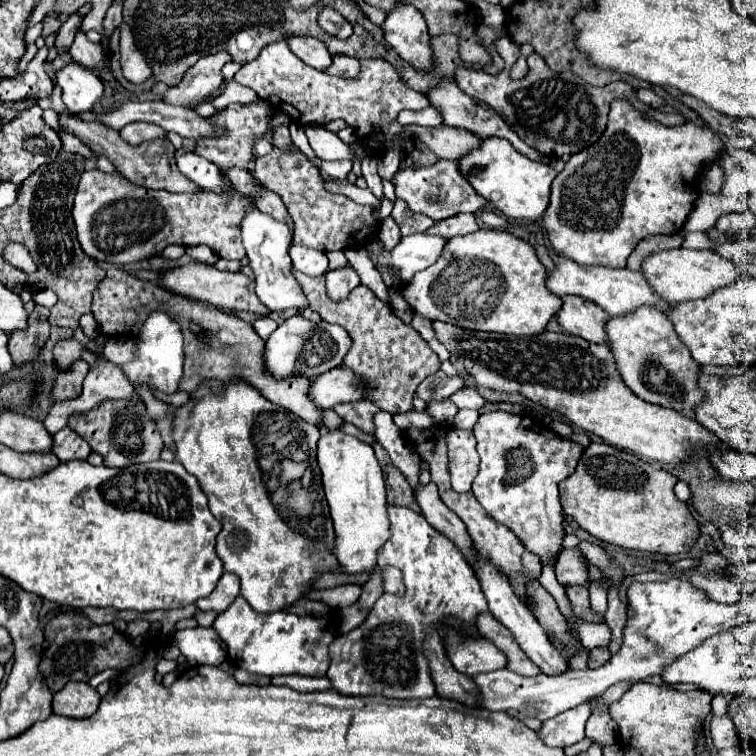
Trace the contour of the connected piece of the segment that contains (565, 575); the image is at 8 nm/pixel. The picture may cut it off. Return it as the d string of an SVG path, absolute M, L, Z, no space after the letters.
M564 549L556 561L556 577L562 585L584 585L588 583L586 557L580 549Z

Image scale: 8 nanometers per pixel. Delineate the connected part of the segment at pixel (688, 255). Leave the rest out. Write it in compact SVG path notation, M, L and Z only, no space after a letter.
M670 249L650 255L642 265L642 275L654 291L664 297L670 303L682 303L690 299L702 299L712 295L716 289L736 283L738 279L746 277L746 271L740 265L734 265L732 261L720 257L714 251L698 251L698 249Z

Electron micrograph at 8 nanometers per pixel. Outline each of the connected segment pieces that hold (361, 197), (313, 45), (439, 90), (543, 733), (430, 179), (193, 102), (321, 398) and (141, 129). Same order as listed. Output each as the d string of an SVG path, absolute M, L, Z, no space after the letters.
M330 179L330 181L326 181L326 189L330 193L342 193L358 204L374 207L380 207L381 204L380 200L376 199L369 189L361 189L350 183L336 183L336 181Z
M292 37L288 41L294 55L298 55L306 65L324 71L332 63L332 55L326 53L326 45L314 37Z
M444 81L444 83L438 85L436 89L432 89L432 91L428 93L428 99L430 99L430 103L432 103L436 109L440 109L440 113L442 113L442 117L444 117L444 125L468 129L470 133L478 135L480 139L504 137L504 139L508 139L508 141L512 143L512 147L514 147L516 151L524 153L528 159L532 159L532 161L542 161L542 163L550 163L548 157L544 157L544 155L538 153L536 149L528 147L528 145L526 145L526 143L524 143L524 141L522 141L522 139L504 123L504 119L502 119L490 105L486 105L486 103L482 103L482 101L476 101L474 97L466 95L454 81Z
M582 703L544 721L536 733L550 747L568 747L584 737L584 725L588 717L590 717L590 705Z
M438 161L438 165L426 167L426 169L402 169L394 177L394 187L396 187L396 197L406 201L408 209L414 213L422 213L432 217L434 221L442 221L448 217L454 217L458 213L476 213L482 211L488 201L474 191L470 181L460 173L460 163L458 161Z
M224 51L202 57L196 65L192 65L184 73L184 79L180 81L180 85L170 87L166 91L164 101L170 105L196 107L222 85L222 81L224 81L222 67L228 61L232 61L232 57Z
M334 367L312 381L312 401L322 409L332 409L338 403L352 403L368 399L364 385L358 385L358 377L348 367Z
M128 123L122 131L122 137L130 141L130 145L140 145L142 141L166 139L166 131L154 123Z

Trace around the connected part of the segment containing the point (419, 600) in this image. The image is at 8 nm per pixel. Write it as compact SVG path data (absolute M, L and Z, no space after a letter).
M388 505L388 515L392 537L380 551L380 565L394 565L404 573L406 593L402 597L390 595L388 600L384 593L360 627L340 635L330 645L332 663L328 677L334 689L344 695L382 695L394 699L432 697L436 689L422 649L426 627L440 629L448 615L474 625L476 617L488 611L488 603L474 569L448 537L438 533L412 509Z

